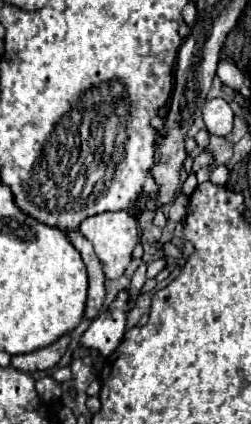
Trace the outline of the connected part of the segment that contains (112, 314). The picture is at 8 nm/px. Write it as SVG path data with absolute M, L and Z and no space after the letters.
M121 290L109 308L89 324L89 328L79 338L79 346L95 348L103 356L109 356L123 340L127 314L131 308L135 308L135 302L129 298L129 290Z

